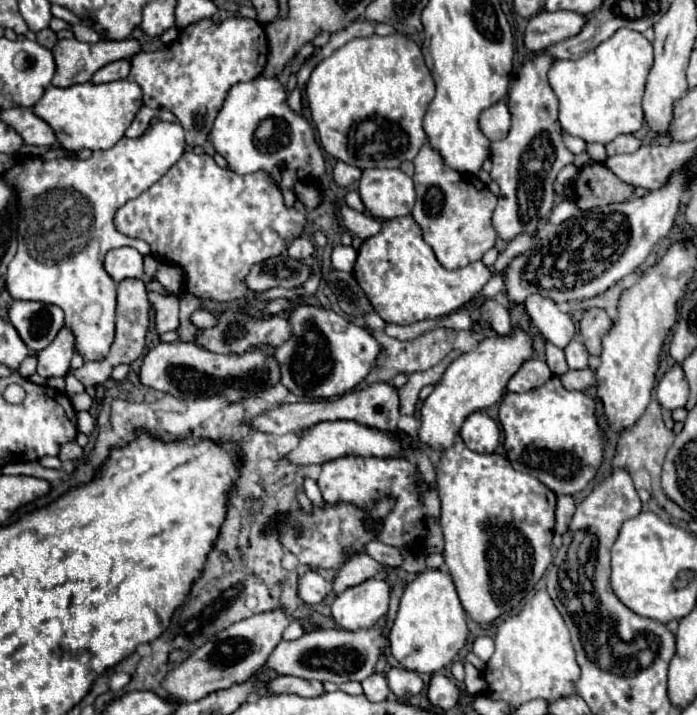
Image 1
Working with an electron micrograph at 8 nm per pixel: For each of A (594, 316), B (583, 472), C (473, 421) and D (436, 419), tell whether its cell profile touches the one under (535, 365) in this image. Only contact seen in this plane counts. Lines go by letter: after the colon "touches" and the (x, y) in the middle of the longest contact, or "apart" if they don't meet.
A: apart
B: touches (528, 390)
C: apart
D: touches (515, 372)

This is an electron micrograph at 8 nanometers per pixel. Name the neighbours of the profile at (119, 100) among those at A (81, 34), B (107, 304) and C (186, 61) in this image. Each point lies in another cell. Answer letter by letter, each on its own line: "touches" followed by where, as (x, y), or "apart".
A: apart
B: touches (110, 146)
C: touches (139, 86)

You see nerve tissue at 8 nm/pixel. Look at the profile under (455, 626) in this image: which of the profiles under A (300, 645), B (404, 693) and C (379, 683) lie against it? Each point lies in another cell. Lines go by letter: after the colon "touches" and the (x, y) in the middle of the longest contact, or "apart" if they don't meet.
A: touches (387, 643)
B: touches (411, 670)
C: apart

